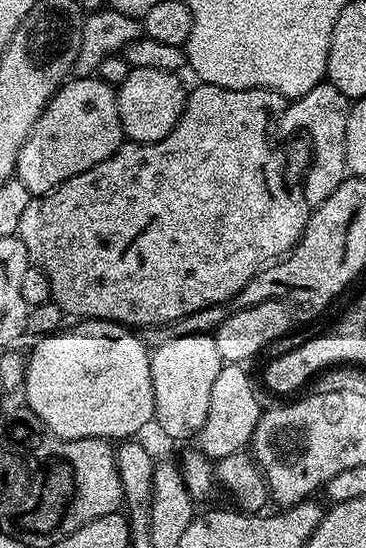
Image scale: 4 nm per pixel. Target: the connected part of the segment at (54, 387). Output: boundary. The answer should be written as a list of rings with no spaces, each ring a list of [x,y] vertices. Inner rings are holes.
[[[81,319],[73,328],[44,336],[26,356],[23,403],[61,440],[106,440],[123,442],[153,423],[154,384],[150,382],[150,348],[135,336],[131,327],[114,320]]]

